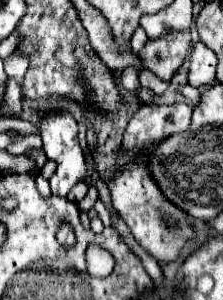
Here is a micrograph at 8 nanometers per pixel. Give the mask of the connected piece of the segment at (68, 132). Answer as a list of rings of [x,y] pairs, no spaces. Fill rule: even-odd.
[[[52,111],[52,113],[46,113],[40,119],[38,129],[40,129],[40,137],[44,141],[44,153],[46,153],[46,157],[58,163],[56,173],[50,177],[52,195],[66,197],[68,191],[78,181],[84,181],[84,175],[86,175],[86,159],[84,159],[84,151],[82,151],[82,147],[78,143],[78,123],[72,117],[72,113],[68,113],[68,111]]]

